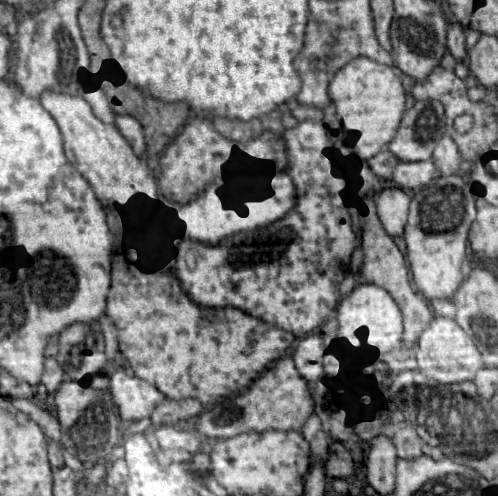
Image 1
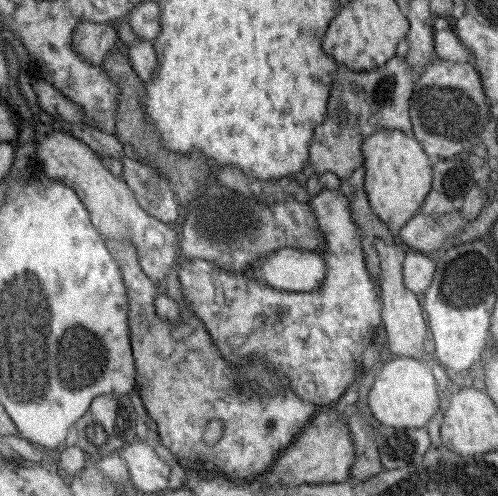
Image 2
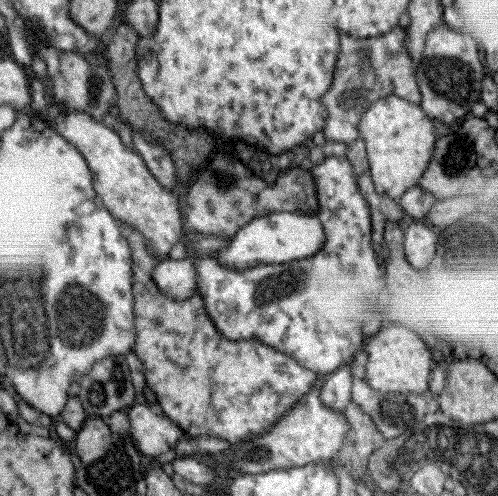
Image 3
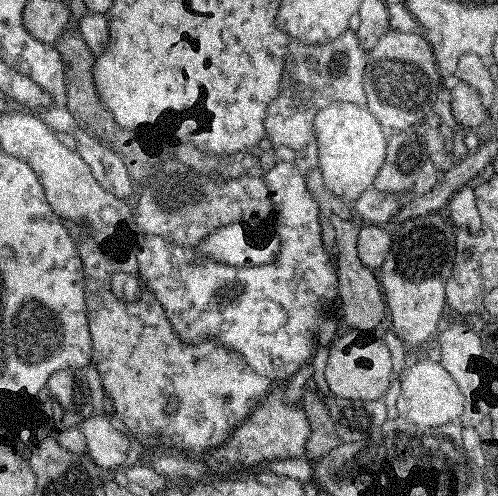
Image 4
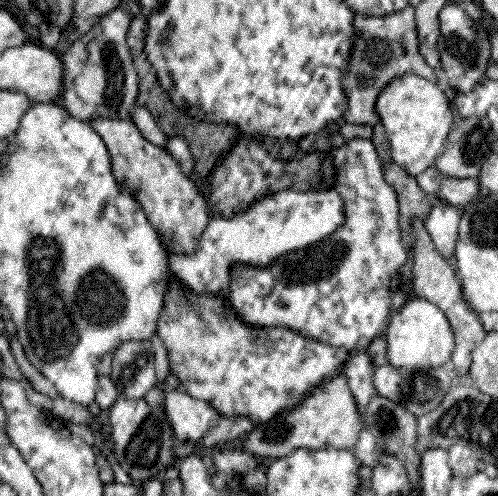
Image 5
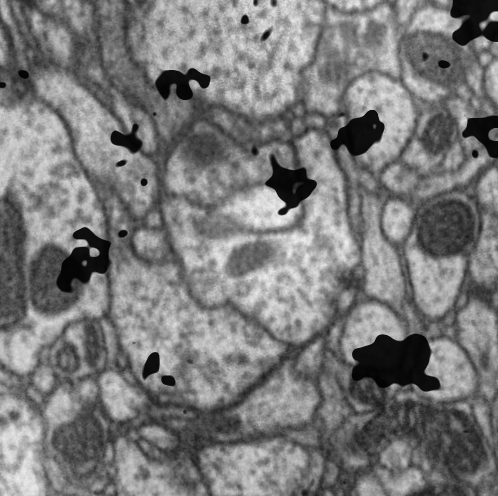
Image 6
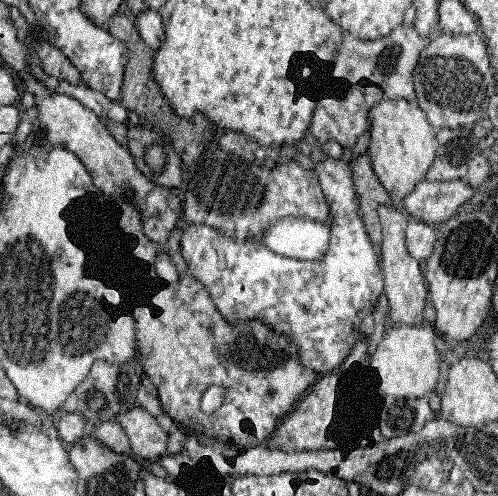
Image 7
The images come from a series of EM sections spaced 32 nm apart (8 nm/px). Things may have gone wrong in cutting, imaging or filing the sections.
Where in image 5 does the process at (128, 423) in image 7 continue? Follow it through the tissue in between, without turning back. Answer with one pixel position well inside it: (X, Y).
(191, 419)

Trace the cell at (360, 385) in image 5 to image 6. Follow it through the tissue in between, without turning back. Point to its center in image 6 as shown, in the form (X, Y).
(309, 363)

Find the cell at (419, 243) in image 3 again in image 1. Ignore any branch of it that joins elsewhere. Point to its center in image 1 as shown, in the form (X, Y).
(393, 203)

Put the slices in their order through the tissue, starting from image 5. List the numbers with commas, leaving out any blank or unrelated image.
5, 1, 3, 6, 4, 2, 7

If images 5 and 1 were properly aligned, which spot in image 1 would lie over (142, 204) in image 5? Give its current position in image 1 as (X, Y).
(92, 183)

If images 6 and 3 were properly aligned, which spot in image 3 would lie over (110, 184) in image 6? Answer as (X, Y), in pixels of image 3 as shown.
(132, 220)

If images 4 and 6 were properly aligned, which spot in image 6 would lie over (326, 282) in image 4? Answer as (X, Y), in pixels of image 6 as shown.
(348, 251)

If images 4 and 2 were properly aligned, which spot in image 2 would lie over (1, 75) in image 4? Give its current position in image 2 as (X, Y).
(47, 98)

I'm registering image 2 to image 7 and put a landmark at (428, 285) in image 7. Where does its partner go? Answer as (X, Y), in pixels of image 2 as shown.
(426, 316)

